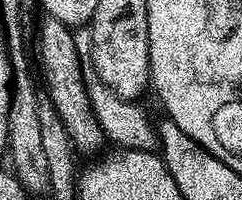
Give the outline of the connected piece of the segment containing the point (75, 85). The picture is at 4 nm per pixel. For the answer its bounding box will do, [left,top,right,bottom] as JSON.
[36,16,107,154]

